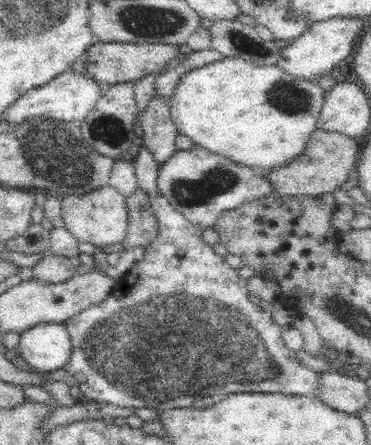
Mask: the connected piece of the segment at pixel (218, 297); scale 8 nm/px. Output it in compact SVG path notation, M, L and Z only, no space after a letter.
M138 140L136 144L139 146L139 151L137 151L137 155L130 157L130 160L135 164L138 187L147 192L153 212L155 212L155 216L159 220L159 233L152 243L147 245L148 249L143 259L137 261L118 280L113 297L89 306L62 323L68 331L71 344L68 360L63 367L75 377L82 400L105 402L123 408L150 407L151 409L164 410L170 407L182 408L192 405L213 405L213 401L217 402L220 398L225 397L226 394L239 392L282 393L283 395L293 397L321 397L321 389L323 389L321 377L323 377L324 371L315 371L315 369L303 365L299 355L297 355L297 350L293 351L293 349L287 347L285 337L283 337L283 330L281 331L281 325L277 325L277 321L273 321L273 315L269 311L270 308L266 303L260 303L253 298L251 293L249 293L249 283L247 283L247 280L237 272L237 268L233 269L231 265L225 263L225 259L219 257L213 251L213 247L203 240L201 236L202 230L187 220L183 213L173 208L165 194L162 194L159 186L157 186L160 165L155 161L152 153L143 142Z

